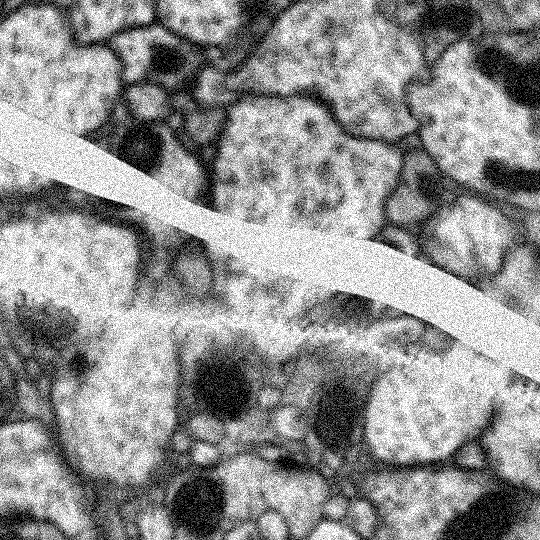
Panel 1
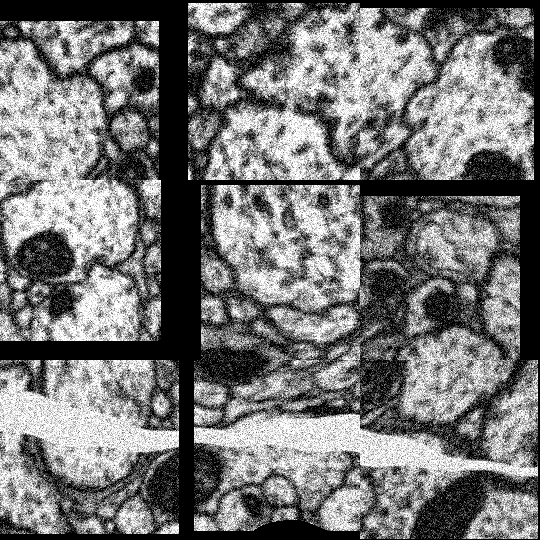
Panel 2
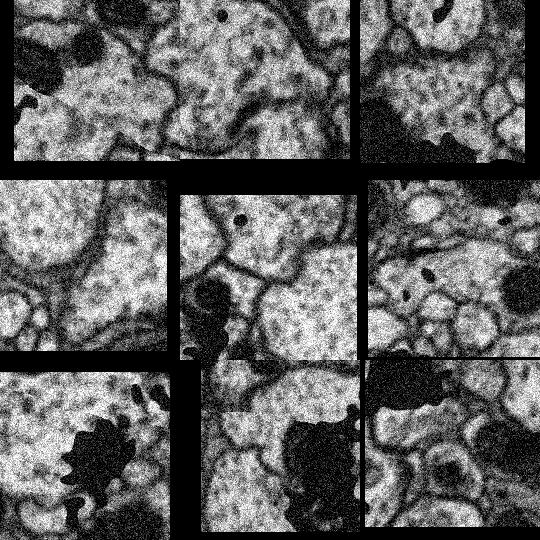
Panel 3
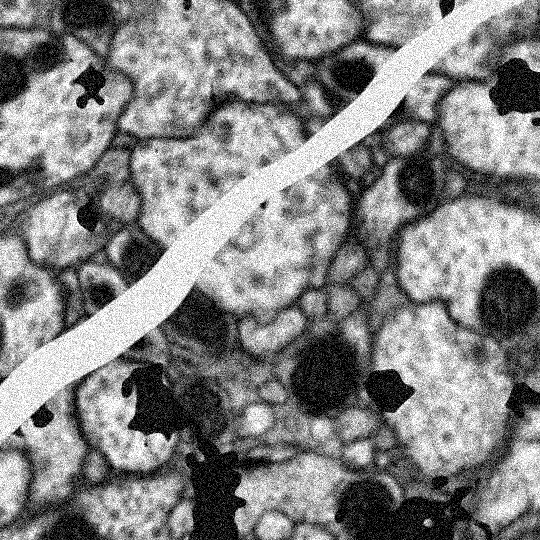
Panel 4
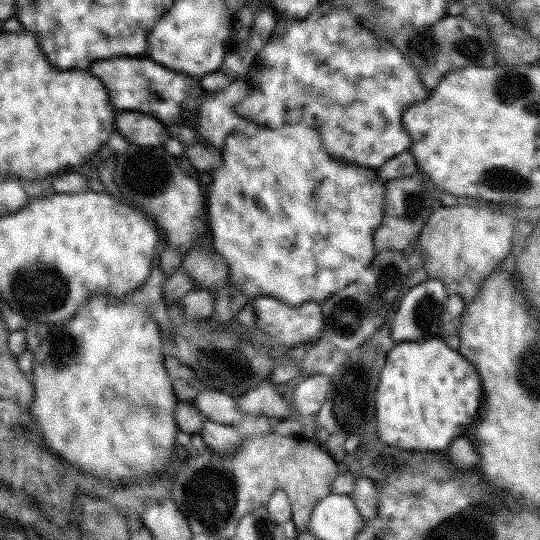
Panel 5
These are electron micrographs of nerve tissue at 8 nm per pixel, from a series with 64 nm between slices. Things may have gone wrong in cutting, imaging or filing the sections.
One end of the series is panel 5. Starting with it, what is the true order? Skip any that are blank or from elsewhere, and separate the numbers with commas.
5, 2, 1, 4, 3

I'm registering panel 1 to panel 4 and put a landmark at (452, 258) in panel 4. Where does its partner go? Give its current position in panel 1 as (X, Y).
(73, 268)

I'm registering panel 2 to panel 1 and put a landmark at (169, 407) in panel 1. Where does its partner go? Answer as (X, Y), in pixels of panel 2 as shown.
(147, 369)

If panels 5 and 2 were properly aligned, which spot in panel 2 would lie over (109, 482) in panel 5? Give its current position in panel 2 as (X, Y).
(94, 499)

